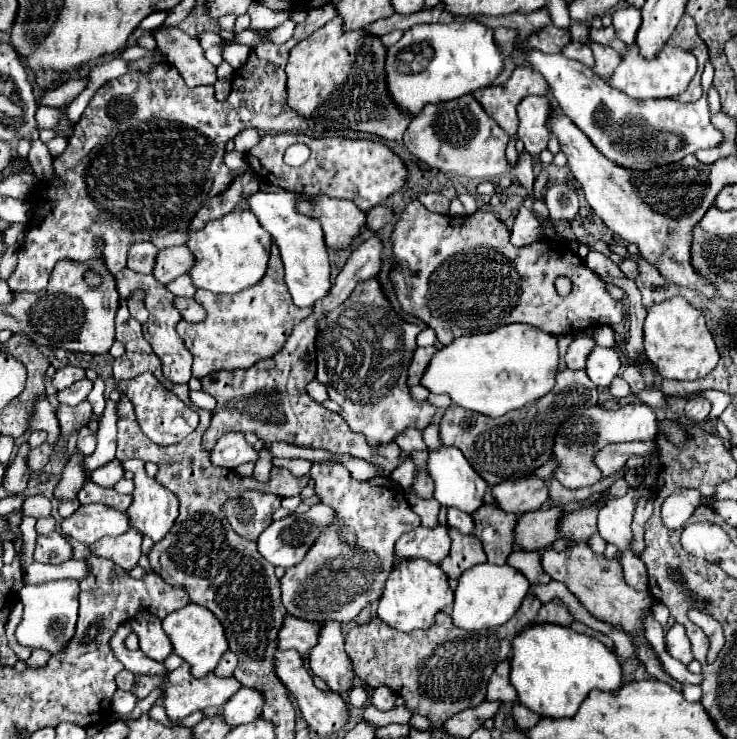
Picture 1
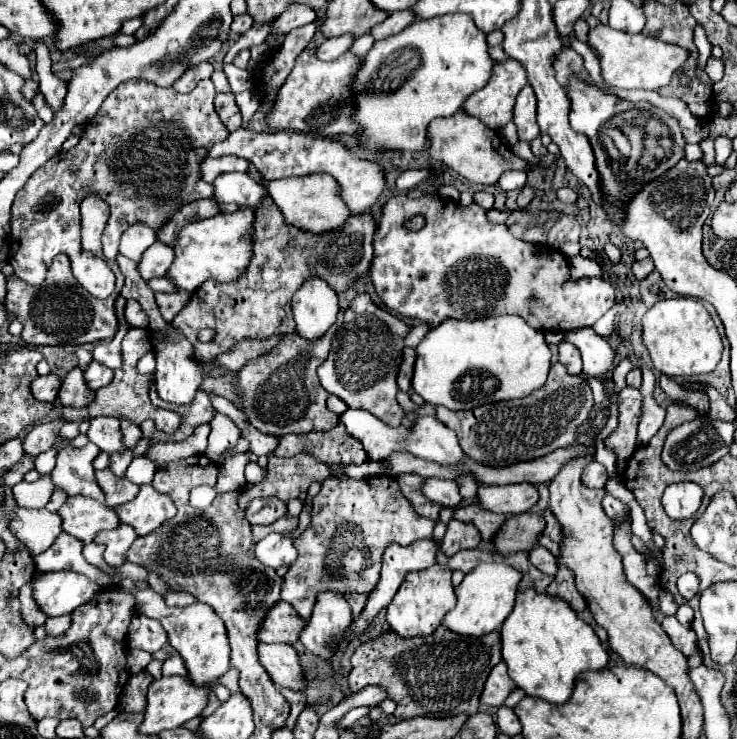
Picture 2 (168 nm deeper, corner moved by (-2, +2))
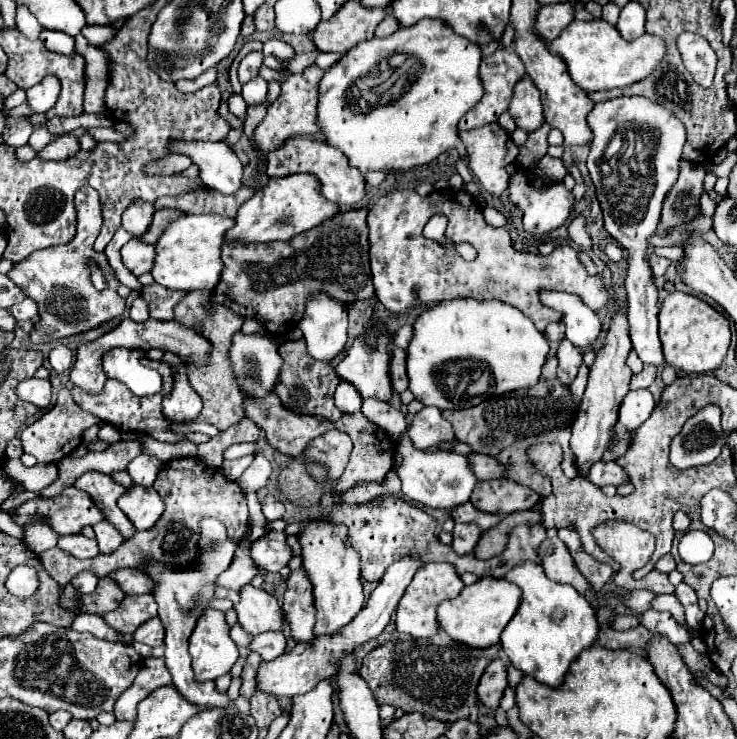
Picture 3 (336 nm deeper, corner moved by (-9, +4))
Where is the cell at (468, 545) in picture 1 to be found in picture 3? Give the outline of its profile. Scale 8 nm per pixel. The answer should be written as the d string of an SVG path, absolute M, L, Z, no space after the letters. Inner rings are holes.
M455 525L453 529L453 551L457 555L467 555L475 549L481 539L481 529L477 525Z

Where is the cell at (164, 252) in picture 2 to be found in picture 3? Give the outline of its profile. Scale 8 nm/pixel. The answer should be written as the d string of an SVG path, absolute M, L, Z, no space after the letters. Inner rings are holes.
M131 239L121 249L121 259L123 259L125 267L137 277L143 275L143 273L151 273L153 259L155 259L155 247L141 243L139 239Z

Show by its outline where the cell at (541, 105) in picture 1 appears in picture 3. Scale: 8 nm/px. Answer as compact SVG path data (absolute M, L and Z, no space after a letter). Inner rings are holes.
M529 77L521 79L515 85L515 95L513 95L511 105L509 105L509 115L513 117L517 127L525 129L527 133L537 131L545 123L543 111L541 111L539 91Z

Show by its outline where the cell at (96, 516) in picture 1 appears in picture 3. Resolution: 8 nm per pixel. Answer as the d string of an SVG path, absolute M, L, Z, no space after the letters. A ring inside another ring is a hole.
M67 487L53 499L33 499L17 509L17 523L27 523L31 517L45 517L59 535L81 533L87 525L93 527L105 521L105 513L93 503L89 493Z

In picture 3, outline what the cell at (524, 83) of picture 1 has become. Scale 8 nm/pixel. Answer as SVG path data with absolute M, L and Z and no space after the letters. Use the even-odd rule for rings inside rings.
M499 49L493 55L483 57L483 63L481 63L481 81L483 81L483 87L485 87L485 95L481 97L481 101L477 105L473 105L467 111L465 117L461 117L459 129L475 129L475 127L483 127L483 125L495 123L499 119L499 115L509 109L509 99L513 97L513 87L523 77L525 77L525 65L521 63L521 59L515 53Z

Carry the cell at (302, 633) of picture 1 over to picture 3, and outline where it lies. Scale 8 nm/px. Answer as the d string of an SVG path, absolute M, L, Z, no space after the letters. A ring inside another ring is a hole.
M245 585L241 589L241 601L235 605L239 623L251 635L265 631L283 631L285 615L279 601L263 589Z

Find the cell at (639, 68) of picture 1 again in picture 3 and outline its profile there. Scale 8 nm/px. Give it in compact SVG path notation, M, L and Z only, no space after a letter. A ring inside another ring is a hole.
M605 19L573 21L563 29L563 33L555 41L551 41L549 49L565 59L571 79L583 91L603 91L639 83L659 67L667 51L665 41L649 33L643 33L633 41L625 41L617 27L607 23Z

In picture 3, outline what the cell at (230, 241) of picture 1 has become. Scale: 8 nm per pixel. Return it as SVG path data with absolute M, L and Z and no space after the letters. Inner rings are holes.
M185 215L173 221L155 245L157 257L155 267L151 271L155 281L163 287L179 291L211 291L221 275L221 243L233 223L235 219L227 219L221 215Z

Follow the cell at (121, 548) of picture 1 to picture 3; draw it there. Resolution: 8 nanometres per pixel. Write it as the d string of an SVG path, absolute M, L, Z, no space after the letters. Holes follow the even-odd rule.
M101 521L93 527L95 535L97 535L97 543L99 543L99 551L109 555L113 553L117 547L121 547L121 543L125 539L121 539L121 533L117 531L117 527L113 527L109 521Z

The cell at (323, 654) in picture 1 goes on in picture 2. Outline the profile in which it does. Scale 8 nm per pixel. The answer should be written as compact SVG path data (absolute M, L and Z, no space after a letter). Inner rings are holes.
M320 591L314 611L300 633L300 641L314 655L328 659L328 655L332 655L332 649L328 645L330 637L334 637L334 633L342 633L342 629L346 629L350 621L352 609L346 597L336 591Z

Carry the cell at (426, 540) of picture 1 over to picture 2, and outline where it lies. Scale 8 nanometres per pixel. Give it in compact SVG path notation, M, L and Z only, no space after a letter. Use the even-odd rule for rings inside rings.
M426 539L414 541L414 543L410 543L410 545L390 543L390 545L386 547L386 551L384 551L382 571L380 571L380 581L376 583L376 587L374 587L374 589L370 591L370 595L366 597L366 605L364 605L360 617L354 619L346 631L342 631L340 635L336 635L336 637L332 639L332 647L338 649L338 647L342 647L344 641L352 641L354 637L360 637L362 633L366 633L366 629L372 625L374 617L376 617L384 607L390 605L390 601L392 601L392 597L396 595L398 587L402 585L404 577L406 577L410 571L420 571L420 569L426 569L426 567L430 567L430 565L436 563L436 559L434 559L434 557L436 557L436 551L438 551L438 543L436 543L436 541L426 541Z

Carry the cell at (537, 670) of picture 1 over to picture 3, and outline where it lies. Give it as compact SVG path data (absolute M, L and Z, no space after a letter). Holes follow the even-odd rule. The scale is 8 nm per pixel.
M531 561L517 565L505 575L505 579L519 585L523 601L501 633L503 653L523 675L529 675L549 687L561 687L569 665L581 651L589 649L599 639L599 623L593 607L571 585L551 581L543 573L543 567Z

